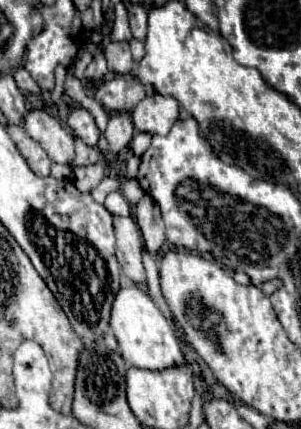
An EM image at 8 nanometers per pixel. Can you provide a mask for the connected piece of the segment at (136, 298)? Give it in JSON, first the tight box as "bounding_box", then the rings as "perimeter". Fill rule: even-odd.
{"bounding_box":[110,284,186,370],"perimeter":[[[134,284],[120,288],[114,296],[114,306],[110,310],[110,328],[114,330],[122,356],[126,356],[128,362],[136,368],[162,370],[186,362],[174,324],[166,320],[152,298]]]}

